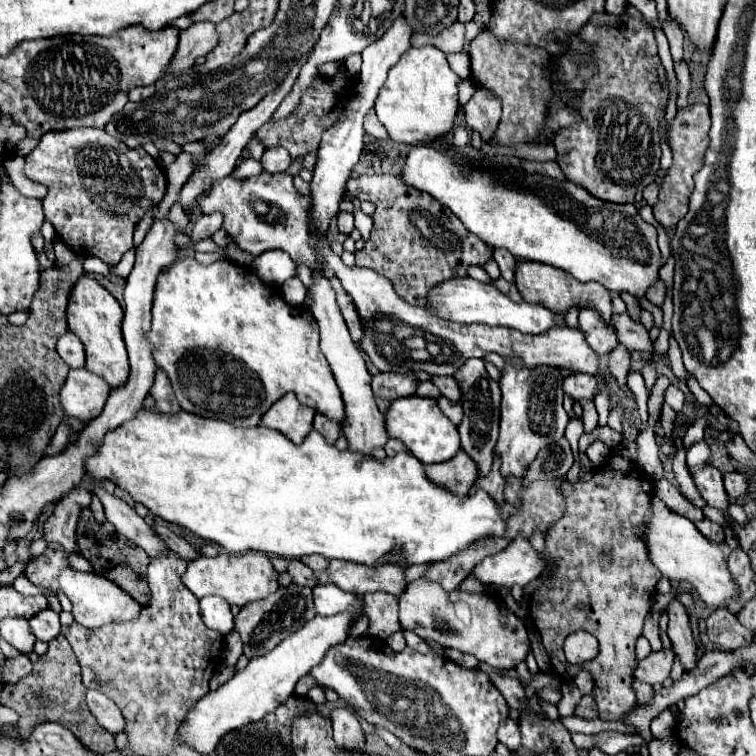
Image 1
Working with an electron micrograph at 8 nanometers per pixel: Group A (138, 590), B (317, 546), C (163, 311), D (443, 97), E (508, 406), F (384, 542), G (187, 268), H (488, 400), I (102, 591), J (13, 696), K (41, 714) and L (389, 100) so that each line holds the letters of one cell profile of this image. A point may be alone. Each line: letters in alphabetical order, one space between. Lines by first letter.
A
B F
C G
D L
E
H
I
J K

